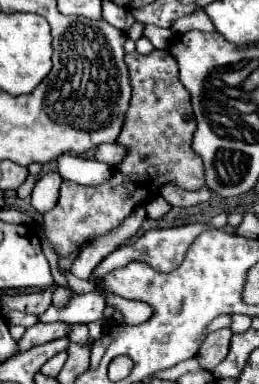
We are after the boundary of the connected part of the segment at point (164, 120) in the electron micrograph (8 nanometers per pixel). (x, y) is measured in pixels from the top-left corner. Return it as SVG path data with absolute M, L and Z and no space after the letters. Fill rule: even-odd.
M154 50L146 56L132 52L126 54L124 60L128 66L132 98L116 144L126 148L126 156L120 164L110 168L110 180L104 184L80 186L70 180L62 182L60 198L56 206L44 214L40 226L42 240L46 240L58 256L70 256L96 238L116 230L138 206L156 198L166 184L184 190L200 190L204 186L202 160L190 148L196 120L190 106L190 94L178 80L176 60L172 60L166 50Z

